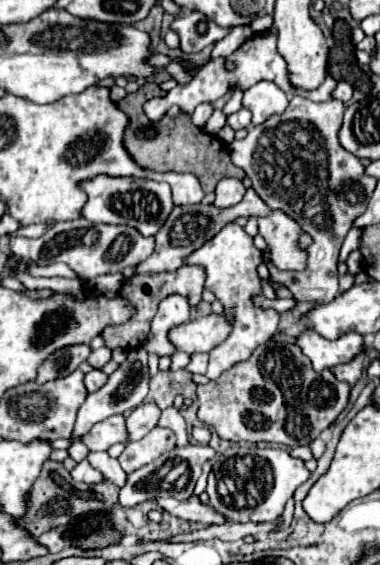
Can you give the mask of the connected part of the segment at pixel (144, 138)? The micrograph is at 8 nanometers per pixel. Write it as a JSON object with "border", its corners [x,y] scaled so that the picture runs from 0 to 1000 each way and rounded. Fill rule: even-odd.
{"border":[[[387,145],[355,166],[334,166],[324,177],[308,181],[308,191],[339,205],[339,223],[329,223],[324,258],[371,297],[387,297],[403,304],[445,304],[445,301],[503,304],[524,315],[529,333],[539,340],[561,340],[566,326],[582,315],[597,315],[597,312],[613,312],[629,319],[645,315],[645,304],[634,297],[613,294],[592,251],[576,248],[571,241],[555,241],[555,237],[524,230],[518,223],[508,223],[497,202],[476,198],[461,209],[434,202],[424,212],[392,216],[392,209],[376,198],[376,184],[387,181],[387,156],[418,156],[418,152],[403,145]]]}

